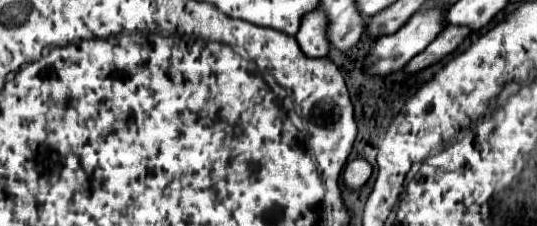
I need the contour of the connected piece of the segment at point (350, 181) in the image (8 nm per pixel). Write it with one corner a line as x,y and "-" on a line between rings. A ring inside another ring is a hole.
354,159
344,169
344,183
350,189
358,189
370,179
370,175
372,175
372,165
366,159

